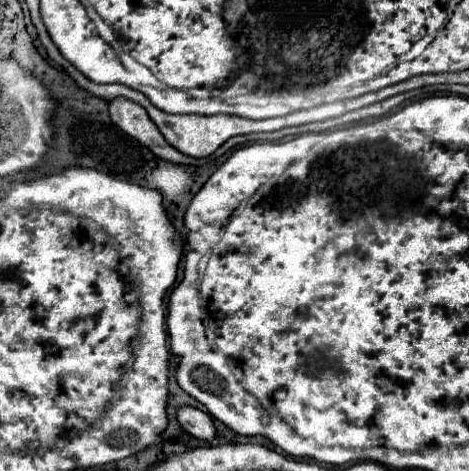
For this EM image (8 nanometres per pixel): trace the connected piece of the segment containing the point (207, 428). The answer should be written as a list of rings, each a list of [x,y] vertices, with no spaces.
[[[182,405],[178,407],[176,411],[176,419],[180,423],[180,427],[190,433],[192,437],[198,437],[198,439],[212,439],[216,429],[214,429],[214,423],[212,423],[212,417],[200,409],[194,409],[194,407],[188,407],[188,405]]]

